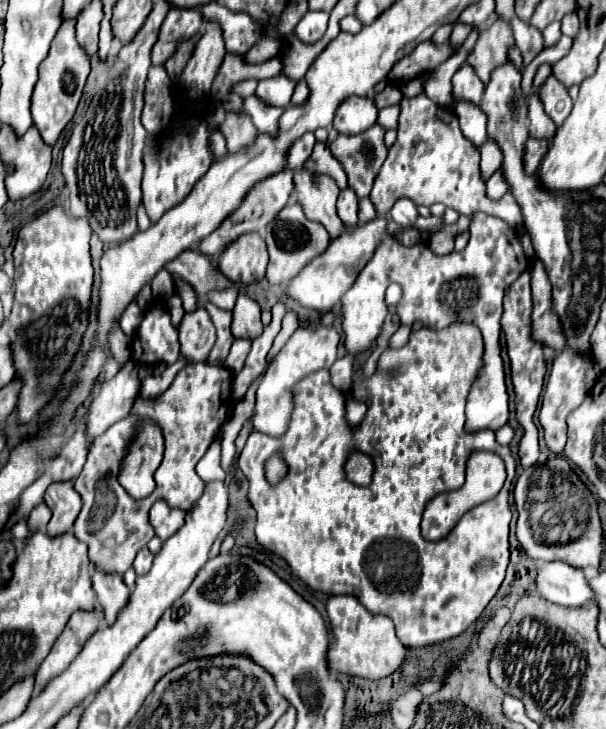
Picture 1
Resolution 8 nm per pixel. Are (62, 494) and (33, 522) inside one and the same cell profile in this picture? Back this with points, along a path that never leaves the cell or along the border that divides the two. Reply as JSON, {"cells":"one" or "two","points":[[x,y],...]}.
{"cells":"two","points":[[42,502],[45,502],[47,504],[47,507],[49,507],[49,509],[52,511],[52,517],[49,521],[49,524],[47,525],[46,532]]}

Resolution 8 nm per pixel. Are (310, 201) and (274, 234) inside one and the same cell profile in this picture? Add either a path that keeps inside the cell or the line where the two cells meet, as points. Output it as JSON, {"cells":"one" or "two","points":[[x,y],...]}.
{"cells":"two","points":[[297,204],[301,205],[303,213],[310,220],[324,225],[330,236]]}

